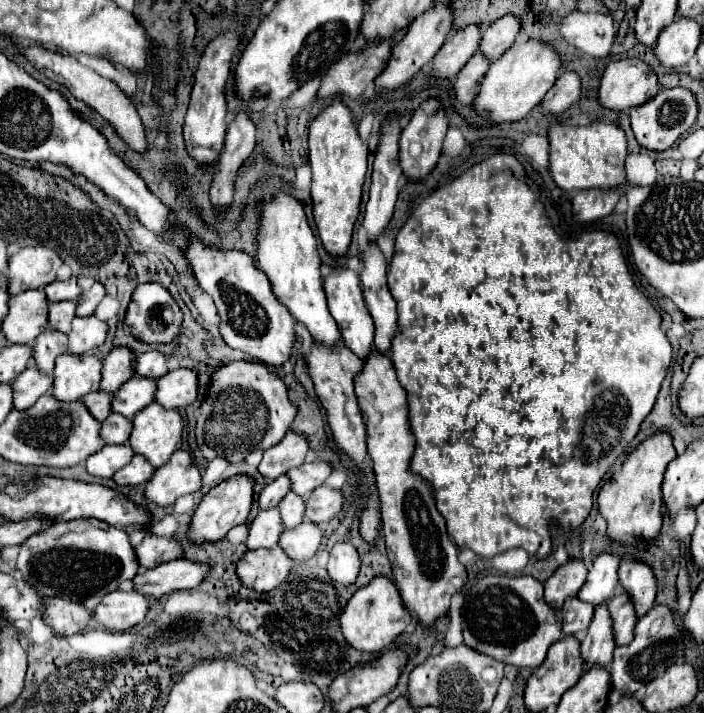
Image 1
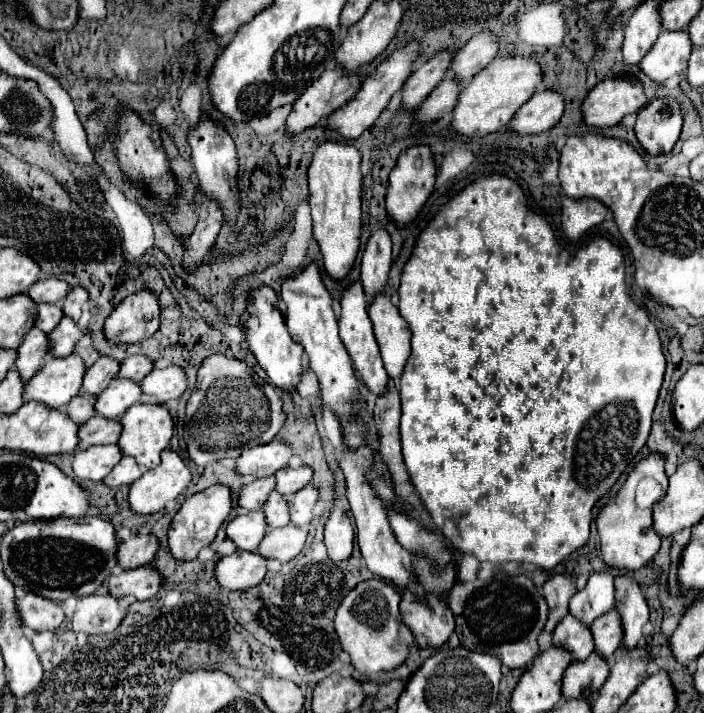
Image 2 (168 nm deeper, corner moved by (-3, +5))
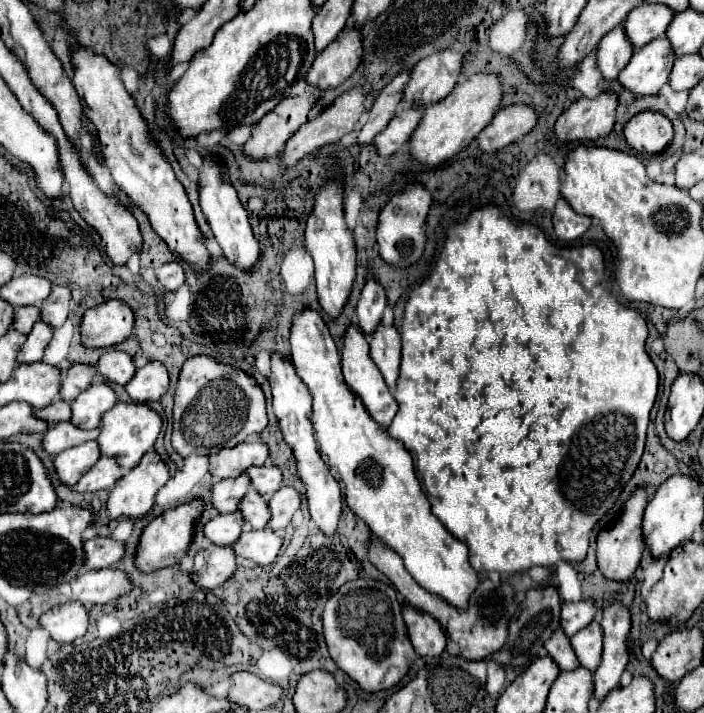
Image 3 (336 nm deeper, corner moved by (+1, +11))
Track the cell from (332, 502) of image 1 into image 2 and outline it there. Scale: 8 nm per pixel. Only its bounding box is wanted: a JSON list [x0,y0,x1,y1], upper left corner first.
[288,485,318,527]

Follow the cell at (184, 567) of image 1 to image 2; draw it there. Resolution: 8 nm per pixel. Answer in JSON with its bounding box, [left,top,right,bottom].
[108,567,162,601]

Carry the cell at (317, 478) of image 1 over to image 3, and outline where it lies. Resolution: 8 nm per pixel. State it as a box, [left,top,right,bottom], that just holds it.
[248,463,282,497]

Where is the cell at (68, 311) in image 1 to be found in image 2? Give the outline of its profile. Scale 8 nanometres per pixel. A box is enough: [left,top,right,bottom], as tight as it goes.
[36,305,62,333]

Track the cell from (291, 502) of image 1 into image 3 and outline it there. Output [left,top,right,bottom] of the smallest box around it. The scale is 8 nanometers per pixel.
[238,489,272,529]

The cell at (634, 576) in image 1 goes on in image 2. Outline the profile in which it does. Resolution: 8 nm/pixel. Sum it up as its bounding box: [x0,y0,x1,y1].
[614,575,648,649]

